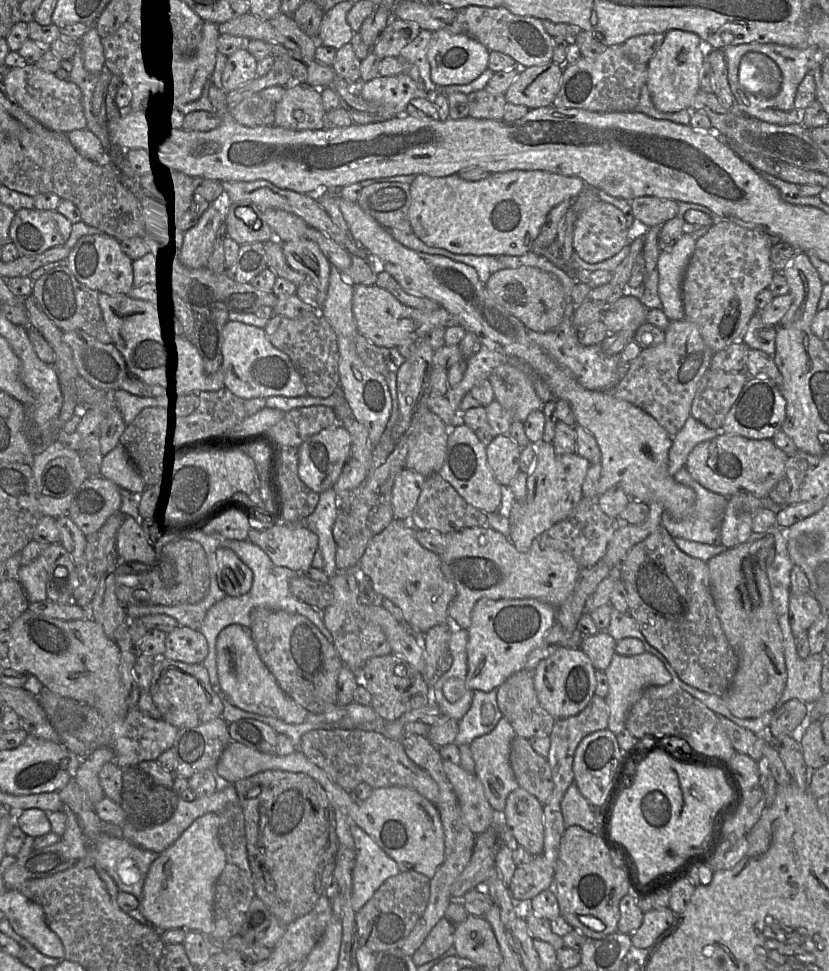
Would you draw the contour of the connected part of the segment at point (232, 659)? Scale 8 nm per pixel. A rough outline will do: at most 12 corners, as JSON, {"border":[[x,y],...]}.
{"border":[[250,628],[216,641],[222,692],[234,706],[289,724],[309,711],[279,687]]}

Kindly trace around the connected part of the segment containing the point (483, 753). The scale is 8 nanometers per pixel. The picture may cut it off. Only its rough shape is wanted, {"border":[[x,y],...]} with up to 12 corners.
{"border":[[503,716],[470,744],[491,807],[520,787],[510,764],[514,728]]}

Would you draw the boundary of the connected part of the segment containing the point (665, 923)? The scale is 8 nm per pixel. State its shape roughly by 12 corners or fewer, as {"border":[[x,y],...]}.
{"border":[[670,908],[644,912],[630,934],[633,950],[650,950],[676,923]]}

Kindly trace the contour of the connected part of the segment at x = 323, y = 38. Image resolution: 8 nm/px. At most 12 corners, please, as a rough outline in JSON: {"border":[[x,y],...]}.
{"border":[[341,2],[324,12],[318,45],[336,51],[354,32],[347,13],[354,2]]}

